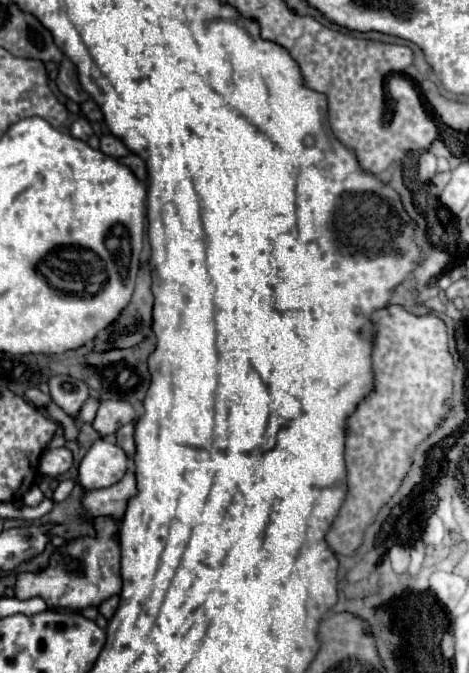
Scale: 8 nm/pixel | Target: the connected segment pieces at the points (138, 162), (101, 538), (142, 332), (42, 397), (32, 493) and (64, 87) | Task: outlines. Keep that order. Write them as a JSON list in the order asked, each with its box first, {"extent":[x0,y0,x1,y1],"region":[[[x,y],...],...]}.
[{"extent":[121,153,147,181],"region":[[[129,153],[125,159],[121,159],[121,163],[123,163],[123,165],[127,165],[127,167],[129,167],[129,169],[135,173],[135,177],[137,177],[137,179],[141,179],[141,181],[145,181],[145,179],[147,179],[145,161],[143,161],[139,155]]]},{"extent":[15,519,121,611],"region":[[[113,519],[95,521],[97,537],[83,537],[71,541],[67,547],[59,549],[61,555],[53,555],[47,569],[41,573],[21,573],[17,577],[15,595],[19,599],[41,597],[47,607],[63,607],[71,611],[81,611],[85,607],[99,607],[105,599],[121,593],[121,569],[119,569],[119,545],[113,541],[117,523]]]},{"extent":[93,265,153,353],"region":[[[139,265],[137,283],[129,305],[119,317],[93,339],[93,351],[105,353],[111,349],[131,349],[141,345],[147,337],[153,337],[153,293],[151,293],[151,267]]]},{"extent":[25,389,51,407],"region":[[[27,389],[27,391],[25,391],[25,397],[27,397],[35,407],[47,407],[47,403],[51,401],[51,397],[45,395],[45,393],[41,393],[39,389]]]},{"extent":[23,487,43,507],"region":[[[31,487],[25,495],[23,495],[23,503],[29,507],[37,507],[43,501],[43,493],[39,491],[39,487]]]},{"extent":[57,59,87,103],"region":[[[63,59],[61,63],[59,75],[57,75],[57,87],[65,97],[69,97],[75,103],[87,101],[87,93],[81,89],[81,83],[77,79],[77,69],[69,59]]]}]

